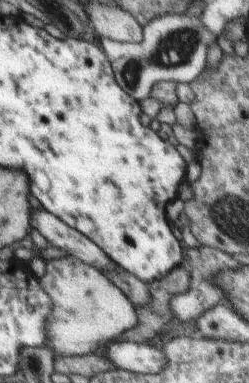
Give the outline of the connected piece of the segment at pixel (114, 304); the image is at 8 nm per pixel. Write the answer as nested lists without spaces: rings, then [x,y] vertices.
[[[76,256],[48,260],[41,284],[53,297],[54,315],[50,316],[48,347],[57,359],[64,356],[90,356],[108,342],[126,336],[130,328],[137,327],[136,306],[122,288],[119,288],[102,269],[87,264]]]

